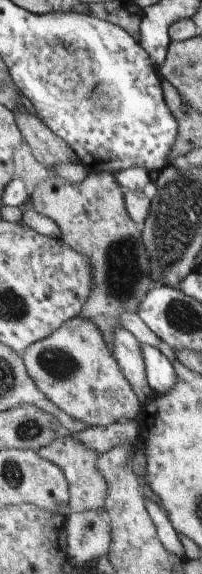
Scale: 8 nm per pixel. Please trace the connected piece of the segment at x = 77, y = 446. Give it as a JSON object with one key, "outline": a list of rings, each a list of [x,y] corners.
{"outline":[[[73,436],[55,439],[49,446],[44,446],[37,451],[37,454],[63,470],[67,478],[67,488],[69,488],[69,511],[85,512],[85,510],[105,510],[105,498],[107,498],[107,480],[103,474],[97,470],[97,458],[101,453],[87,448],[83,442],[79,442]]]}

